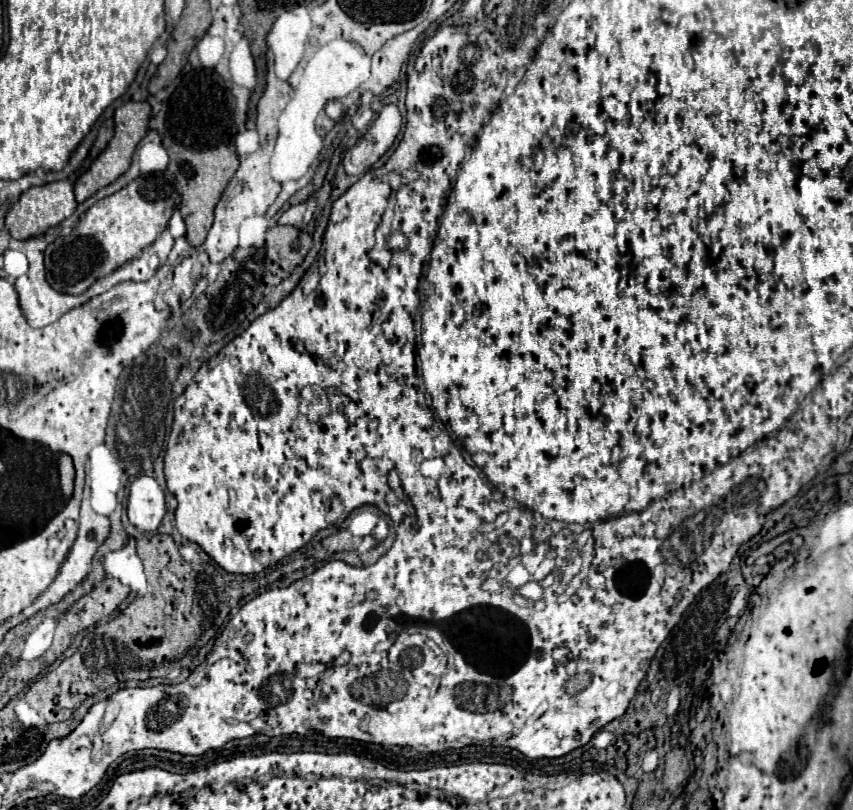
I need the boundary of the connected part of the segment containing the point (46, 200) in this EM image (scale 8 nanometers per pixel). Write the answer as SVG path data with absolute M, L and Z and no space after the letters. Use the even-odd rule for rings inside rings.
M60 180L46 186L36 186L24 192L20 200L12 206L12 210L6 216L6 228L10 230L10 236L16 240L28 240L32 236L44 234L48 228L58 226L62 220L72 216L76 210L76 198L74 198L74 184L72 180Z

